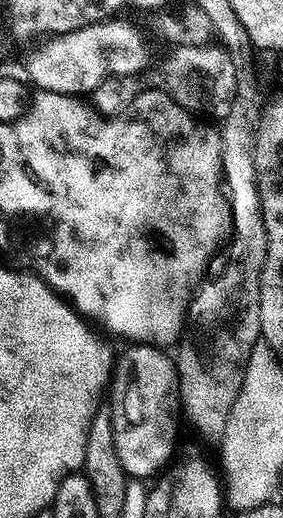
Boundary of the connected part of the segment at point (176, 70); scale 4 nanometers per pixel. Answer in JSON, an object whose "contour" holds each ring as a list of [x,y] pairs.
{"contour":[[[220,44],[177,46],[172,52],[160,66],[159,85],[164,93],[172,97],[183,110],[191,110],[197,115],[209,114],[215,120],[223,120],[230,112],[236,91],[236,72],[231,56]]]}

